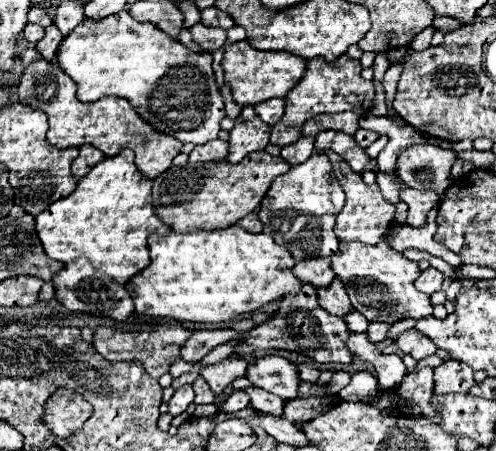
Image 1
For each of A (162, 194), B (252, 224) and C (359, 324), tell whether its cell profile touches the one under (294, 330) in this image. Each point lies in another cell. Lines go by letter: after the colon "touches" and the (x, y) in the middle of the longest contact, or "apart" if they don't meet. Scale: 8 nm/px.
A: apart
B: apart
C: touches (346, 323)

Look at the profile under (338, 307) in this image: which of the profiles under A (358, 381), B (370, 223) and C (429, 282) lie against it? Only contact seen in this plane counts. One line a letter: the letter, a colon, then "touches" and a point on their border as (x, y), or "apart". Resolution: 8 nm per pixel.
A: apart
B: apart
C: apart

